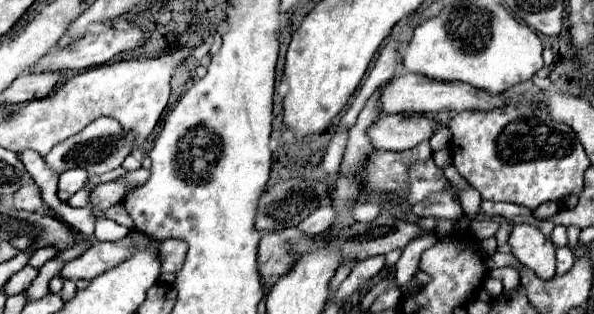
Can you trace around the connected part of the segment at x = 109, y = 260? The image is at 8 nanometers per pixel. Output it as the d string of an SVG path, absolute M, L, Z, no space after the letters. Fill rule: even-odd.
M132 233L116 243L94 243L86 253L82 253L78 259L68 261L62 271L60 277L62 279L94 279L100 273L108 271L110 267L122 263L130 253L132 253L132 245L146 243L146 235L142 233Z

